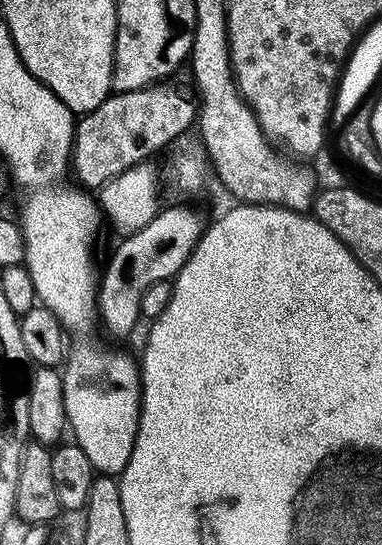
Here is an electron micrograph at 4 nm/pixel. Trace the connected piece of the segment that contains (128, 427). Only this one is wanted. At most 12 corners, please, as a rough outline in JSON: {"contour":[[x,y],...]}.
{"contour":[[84,343],[62,367],[71,438],[101,475],[130,461],[135,358]]}

